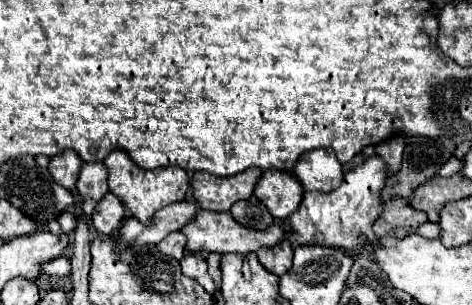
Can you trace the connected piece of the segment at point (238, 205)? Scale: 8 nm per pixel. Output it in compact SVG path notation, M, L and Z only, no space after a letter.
M251 196L249 200L235 202L233 208L231 208L231 212L233 212L235 220L239 220L243 226L251 226L251 228L263 230L263 228L267 228L267 226L273 224L271 212L255 196Z

